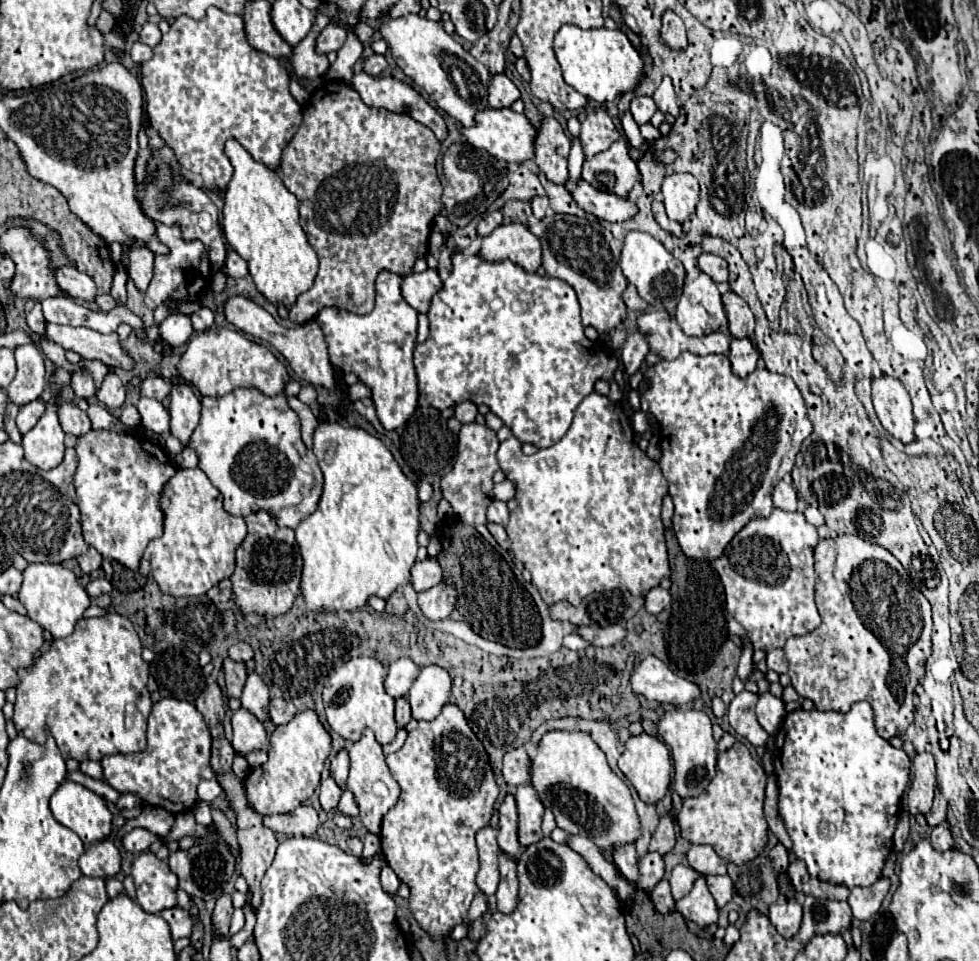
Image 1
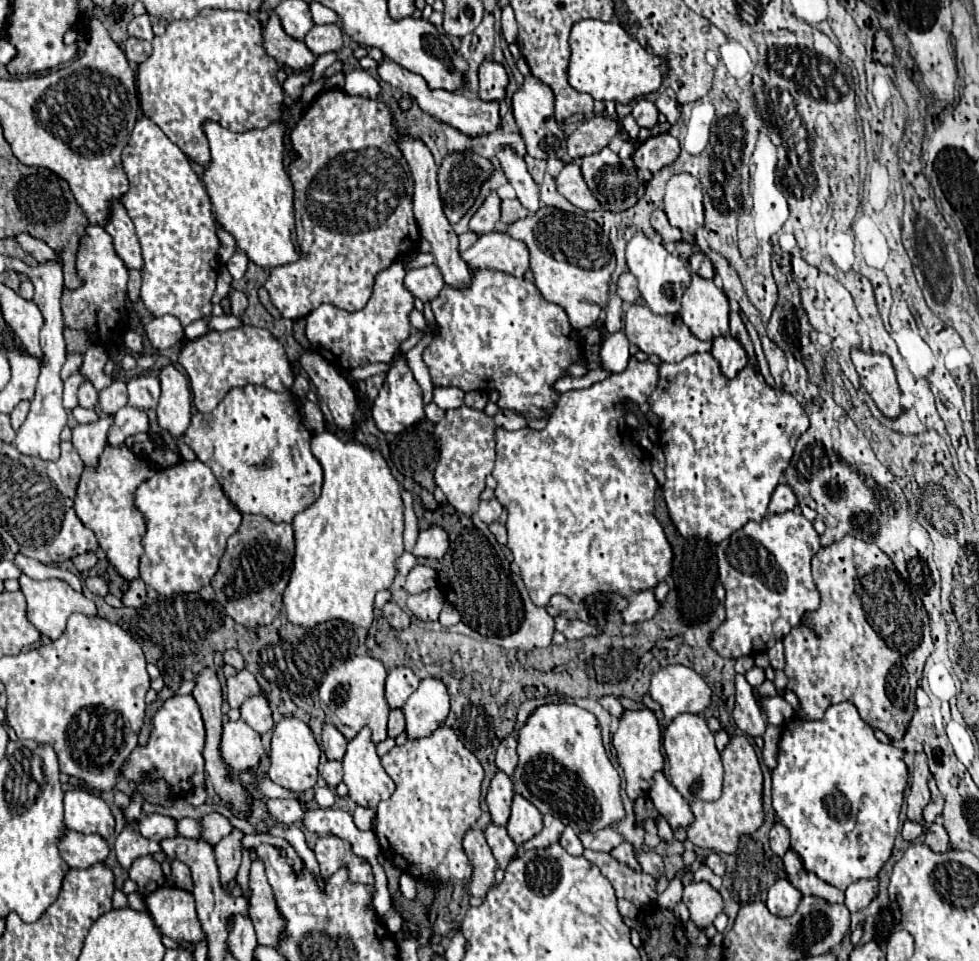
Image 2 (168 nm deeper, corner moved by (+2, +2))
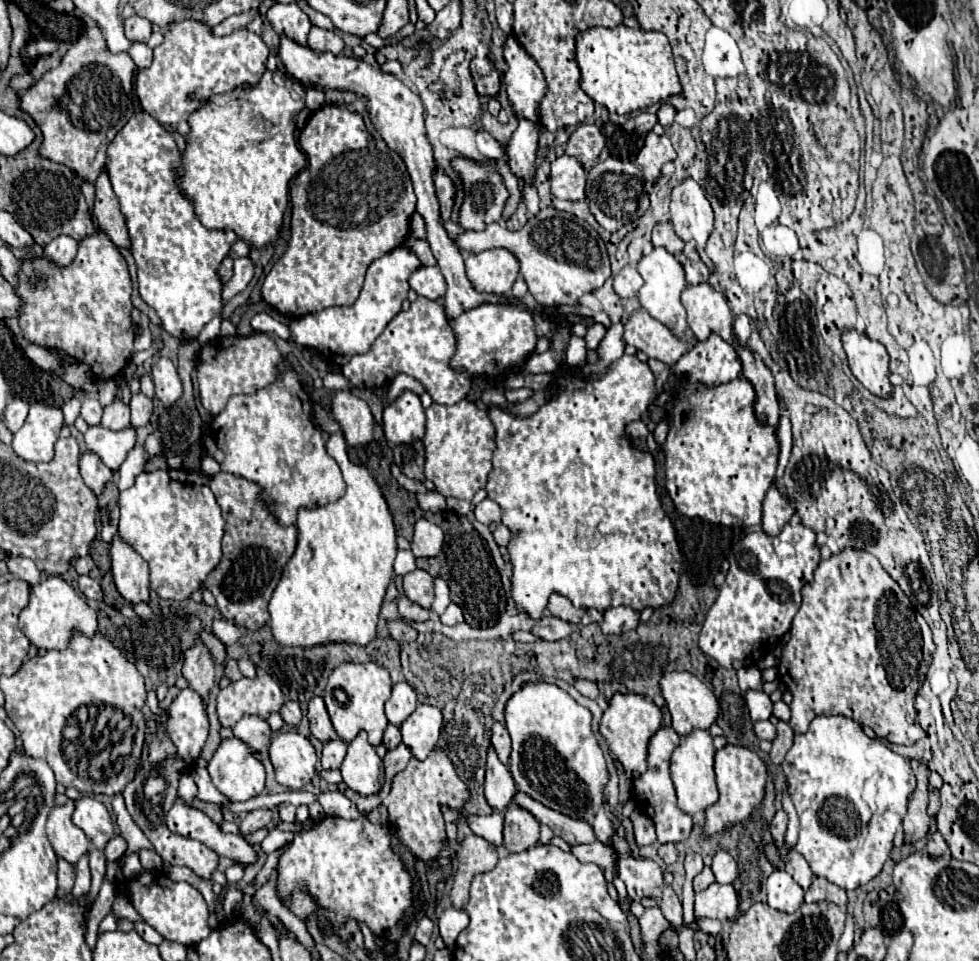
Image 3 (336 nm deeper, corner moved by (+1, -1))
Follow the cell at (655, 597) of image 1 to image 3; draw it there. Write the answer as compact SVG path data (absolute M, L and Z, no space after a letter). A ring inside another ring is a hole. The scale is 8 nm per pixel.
M616 606L616 608L608 608L604 612L604 622L602 622L602 630L606 634L624 634L628 630L638 628L640 624L640 612L630 608L630 606Z

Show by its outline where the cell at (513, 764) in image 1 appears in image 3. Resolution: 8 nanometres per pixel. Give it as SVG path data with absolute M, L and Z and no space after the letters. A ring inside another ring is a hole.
M496 722L492 726L492 746L494 746L500 762L508 764L508 760L510 760L510 734L508 734L506 726L500 722Z

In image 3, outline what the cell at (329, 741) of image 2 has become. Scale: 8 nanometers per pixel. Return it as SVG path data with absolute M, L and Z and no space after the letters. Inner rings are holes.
M312 698L308 704L308 720L310 720L310 732L320 742L326 740L338 740L338 734L330 722L330 716L326 712L322 698Z

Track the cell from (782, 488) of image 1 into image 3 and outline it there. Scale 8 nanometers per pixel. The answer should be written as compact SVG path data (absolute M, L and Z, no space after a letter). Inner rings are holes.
M772 486L764 498L762 508L762 530L770 536L778 536L778 532L784 528L784 524L792 518L794 506L788 502L786 496L782 496L776 486Z

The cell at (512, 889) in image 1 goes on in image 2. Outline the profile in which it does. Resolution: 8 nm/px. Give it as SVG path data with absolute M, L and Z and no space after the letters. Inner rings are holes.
M489 823L485 827L485 839L499 863L501 869L505 869L511 861L511 857L517 853L517 845L513 843L513 839L507 835L507 829L495 823Z

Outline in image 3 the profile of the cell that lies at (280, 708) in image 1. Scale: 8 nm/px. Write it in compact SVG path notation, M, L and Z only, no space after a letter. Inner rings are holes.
M288 701L282 708L280 708L280 714L282 714L282 718L284 718L284 722L290 726L290 728L294 728L294 726L298 726L298 722L300 722L300 718L302 718L302 712L300 712L300 705L298 701Z

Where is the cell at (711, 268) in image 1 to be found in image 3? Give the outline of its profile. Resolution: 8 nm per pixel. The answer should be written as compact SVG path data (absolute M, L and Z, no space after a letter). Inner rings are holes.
M692 250L692 252L688 254L688 260L686 260L686 264L684 264L684 272L686 272L686 280L688 280L690 284L708 282L710 274L712 274L712 272L708 270L708 266L700 260L700 256L698 256L696 250Z

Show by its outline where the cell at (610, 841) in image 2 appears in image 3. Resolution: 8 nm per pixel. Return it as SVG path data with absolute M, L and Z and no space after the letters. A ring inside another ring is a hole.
M518 792L514 796L516 804L526 808L530 814L534 814L534 818L546 826L550 826L554 830L556 836L560 836L562 840L566 840L570 846L578 846L578 844L592 844L594 840L598 840L594 836L594 828L588 822L580 822L580 820L572 820L568 816L562 816L560 812L554 812L542 804L538 804L536 800L532 800L530 796Z

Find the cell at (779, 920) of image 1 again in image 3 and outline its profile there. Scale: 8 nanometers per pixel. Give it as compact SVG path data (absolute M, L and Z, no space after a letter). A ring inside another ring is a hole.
M774 870L766 882L768 904L778 912L796 912L804 902L804 890L786 870Z

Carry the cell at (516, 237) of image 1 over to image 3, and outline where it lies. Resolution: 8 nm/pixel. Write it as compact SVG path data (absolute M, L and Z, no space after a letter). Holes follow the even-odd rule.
M492 248L466 256L466 274L478 292L508 296L520 268L518 258L506 248Z

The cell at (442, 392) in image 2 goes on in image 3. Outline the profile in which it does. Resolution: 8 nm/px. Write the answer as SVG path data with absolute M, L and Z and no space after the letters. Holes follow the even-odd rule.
M418 296L418 300L412 302L408 312L400 312L398 316L394 316L394 320L380 334L380 338L372 344L370 352L354 356L342 368L342 374L356 388L374 390L380 384L392 382L396 374L404 372L408 376L418 378L434 402L456 404L466 398L470 390L470 376L466 372L454 372L448 366L454 350L456 350L456 338L452 328L448 326L444 308L438 302Z

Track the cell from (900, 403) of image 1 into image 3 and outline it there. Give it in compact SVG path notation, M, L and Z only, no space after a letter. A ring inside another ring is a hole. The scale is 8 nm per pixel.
M848 330L842 334L844 350L848 356L848 364L858 382L868 388L878 398L888 398L892 394L890 370L888 370L888 352L880 342L870 340L856 330Z

